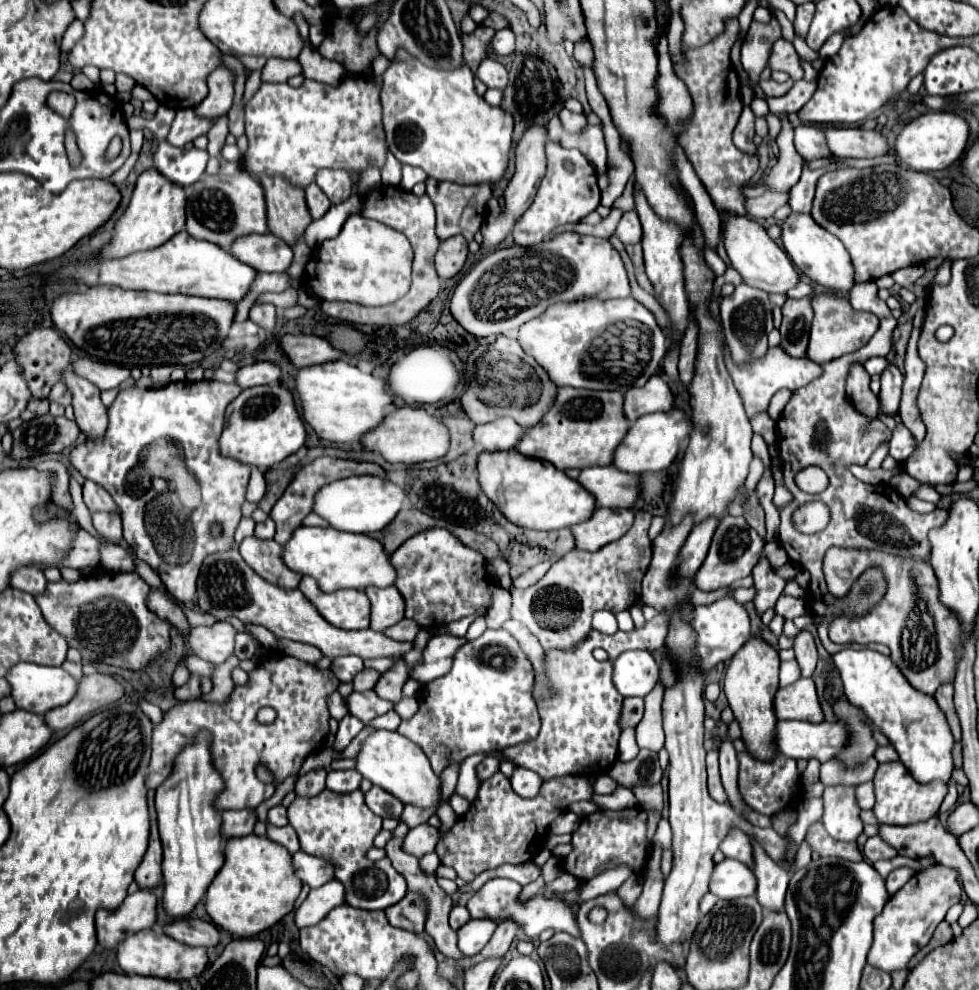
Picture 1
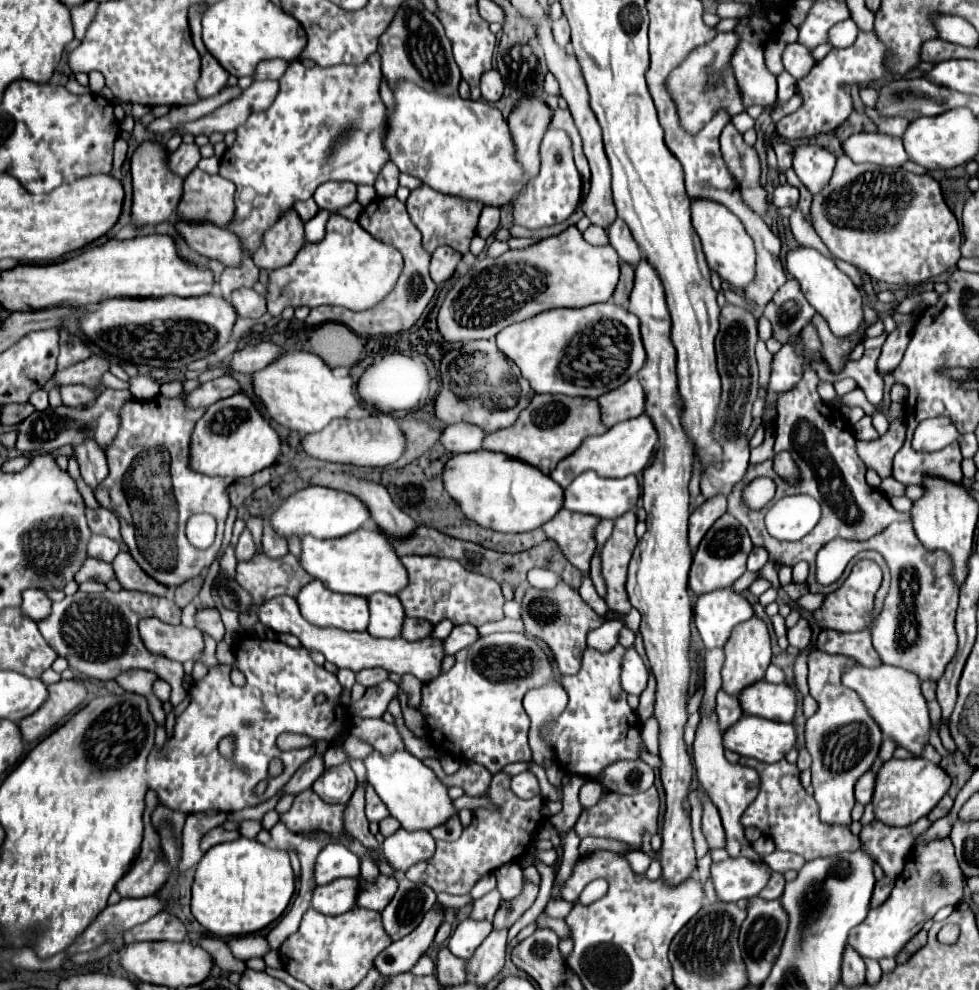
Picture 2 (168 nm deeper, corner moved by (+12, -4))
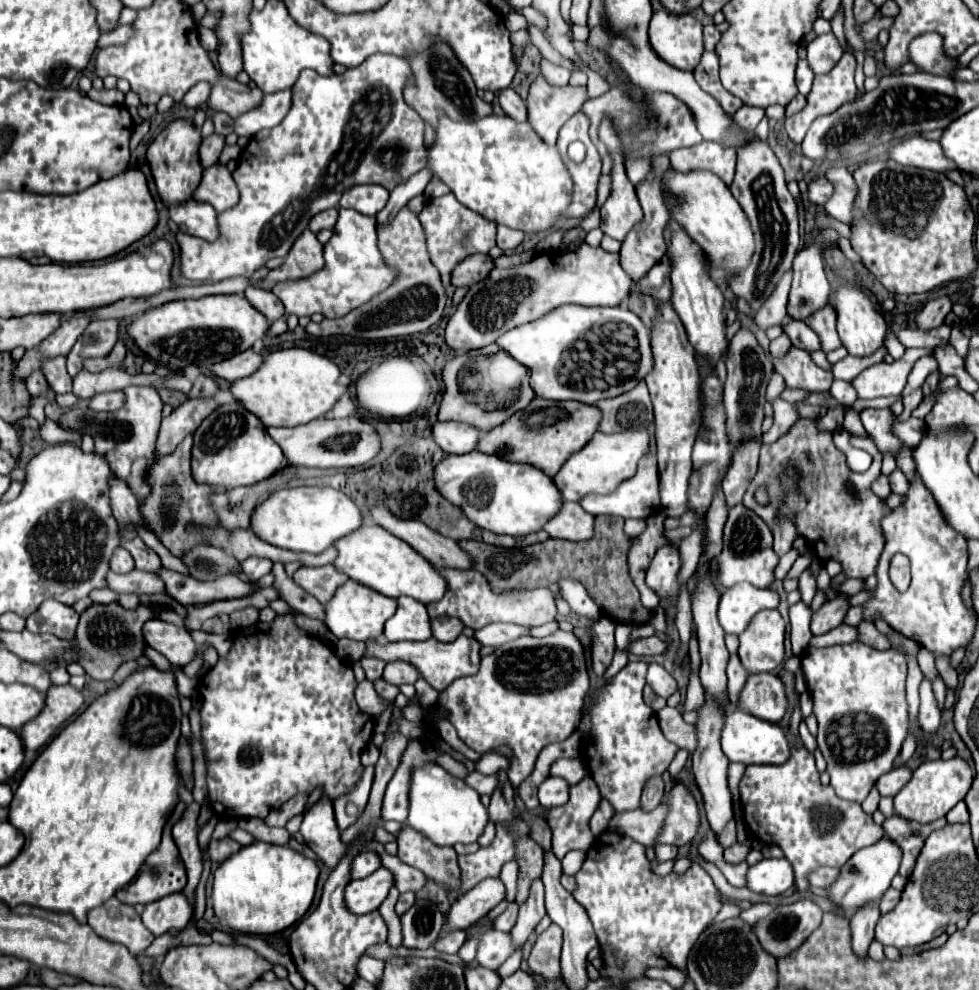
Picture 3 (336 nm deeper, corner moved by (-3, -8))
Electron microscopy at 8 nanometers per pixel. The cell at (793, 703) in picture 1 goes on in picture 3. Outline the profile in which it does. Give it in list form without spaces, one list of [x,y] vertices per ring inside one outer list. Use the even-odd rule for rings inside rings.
[[[768,672],[750,674],[740,692],[738,708],[766,722],[780,722],[788,708],[784,684],[778,676]]]

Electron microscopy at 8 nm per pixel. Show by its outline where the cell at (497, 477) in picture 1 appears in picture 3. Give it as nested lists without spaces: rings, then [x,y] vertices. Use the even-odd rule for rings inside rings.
[[[478,450],[462,456],[444,456],[434,468],[434,482],[440,494],[448,502],[462,508],[470,522],[496,534],[526,536],[538,532],[562,504],[552,478],[544,476],[538,468],[504,462]]]

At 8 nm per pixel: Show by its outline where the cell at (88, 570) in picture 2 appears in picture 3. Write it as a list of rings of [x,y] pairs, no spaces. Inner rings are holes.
[[[140,570],[128,572],[128,574],[108,574],[108,584],[116,592],[132,592],[136,596],[140,594],[166,594],[166,586],[156,574],[146,574]]]

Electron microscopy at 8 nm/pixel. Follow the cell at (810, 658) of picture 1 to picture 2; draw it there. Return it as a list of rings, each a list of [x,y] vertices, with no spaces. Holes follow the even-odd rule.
[[[801,618],[789,632],[787,632],[787,640],[789,646],[795,646],[799,652],[807,648],[807,644],[811,642],[811,628],[809,622],[805,618]]]

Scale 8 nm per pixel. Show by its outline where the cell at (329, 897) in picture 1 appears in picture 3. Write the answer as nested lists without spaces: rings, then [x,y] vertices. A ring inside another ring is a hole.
[[[378,868],[368,878],[352,880],[346,888],[346,904],[356,914],[368,914],[378,910],[386,900],[390,888],[394,886],[394,876],[388,868]]]

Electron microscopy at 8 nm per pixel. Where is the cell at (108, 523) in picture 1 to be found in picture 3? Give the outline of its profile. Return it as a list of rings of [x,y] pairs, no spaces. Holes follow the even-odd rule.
[[[118,548],[110,560],[110,570],[116,572],[116,574],[128,574],[134,570],[134,560],[130,556],[128,550],[124,548]]]

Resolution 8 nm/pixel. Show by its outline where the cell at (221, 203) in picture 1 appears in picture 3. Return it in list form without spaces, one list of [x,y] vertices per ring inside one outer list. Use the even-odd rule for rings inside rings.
[[[218,162],[218,164],[204,168],[202,182],[198,184],[192,198],[212,204],[216,212],[224,212],[240,200],[240,192],[234,184],[230,170]]]

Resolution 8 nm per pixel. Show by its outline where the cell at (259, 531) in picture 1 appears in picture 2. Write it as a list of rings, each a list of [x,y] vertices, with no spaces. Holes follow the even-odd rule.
[[[245,528],[239,536],[239,542],[235,546],[235,552],[237,552],[237,560],[247,560],[249,556],[255,554],[255,542],[253,542],[253,536],[249,532],[249,528]]]

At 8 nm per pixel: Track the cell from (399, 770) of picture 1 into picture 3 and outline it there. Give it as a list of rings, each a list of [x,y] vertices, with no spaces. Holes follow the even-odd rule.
[[[426,764],[412,772],[408,824],[424,832],[438,846],[472,844],[482,836],[488,824],[488,812],[480,802],[480,794],[464,780],[452,778],[442,766]]]

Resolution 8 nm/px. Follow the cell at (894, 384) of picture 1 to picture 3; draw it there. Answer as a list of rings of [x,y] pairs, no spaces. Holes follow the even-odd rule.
[[[948,294],[938,296],[934,300],[928,300],[928,304],[922,308],[922,312],[914,316],[914,322],[918,328],[928,330],[928,328],[940,326],[950,310],[952,310],[952,298]]]

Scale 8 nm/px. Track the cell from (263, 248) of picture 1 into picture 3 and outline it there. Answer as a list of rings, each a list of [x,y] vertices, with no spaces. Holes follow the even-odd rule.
[[[194,198],[186,200],[186,204],[168,206],[170,218],[180,226],[180,232],[190,236],[200,236],[204,240],[216,240],[218,236],[218,224],[216,224],[216,212],[210,204],[196,202]]]

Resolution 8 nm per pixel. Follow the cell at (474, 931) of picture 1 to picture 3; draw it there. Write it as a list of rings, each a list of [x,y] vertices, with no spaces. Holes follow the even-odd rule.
[[[492,930],[492,932],[486,932],[486,934],[480,938],[480,948],[478,948],[476,962],[480,962],[484,968],[498,970],[498,966],[504,964],[504,960],[510,958],[510,956],[512,956],[516,950],[520,950],[520,948],[522,948],[522,946],[516,946],[516,944],[512,942],[512,936],[510,936],[510,934]]]

